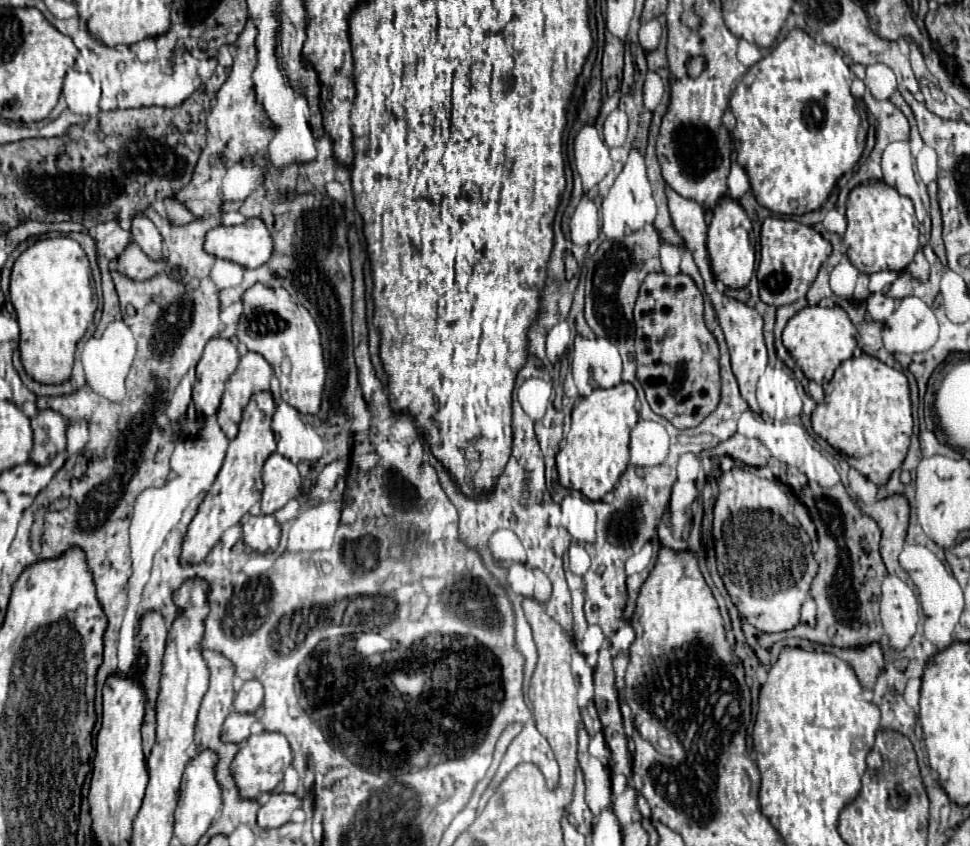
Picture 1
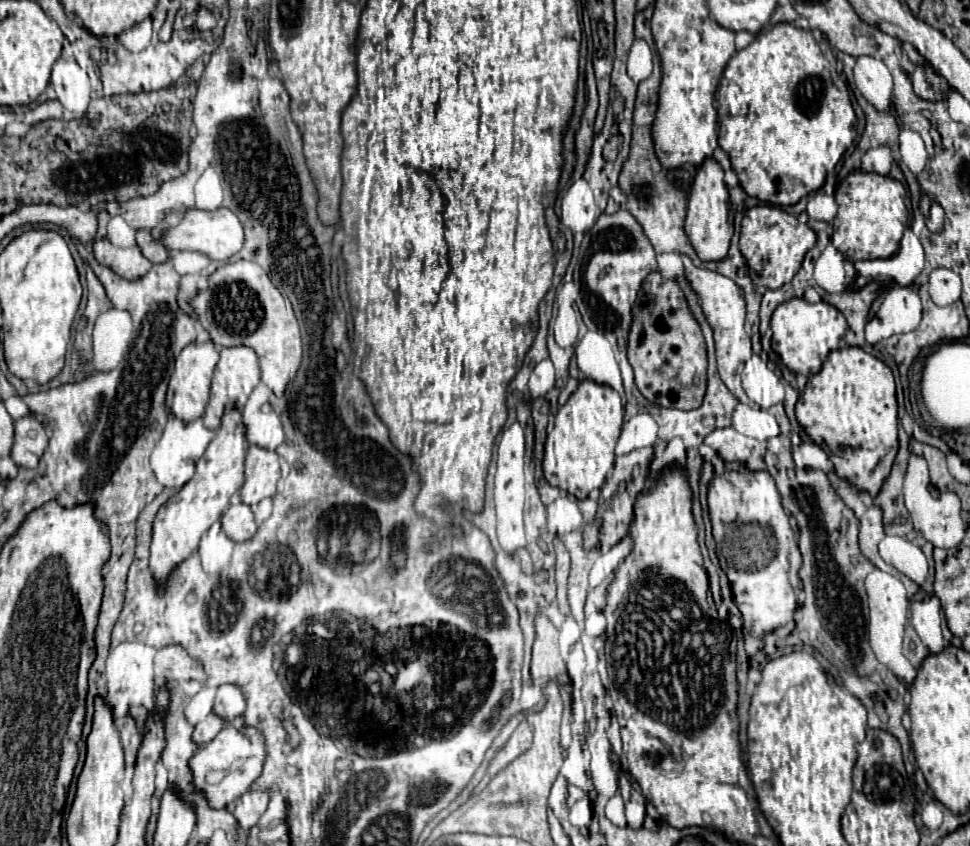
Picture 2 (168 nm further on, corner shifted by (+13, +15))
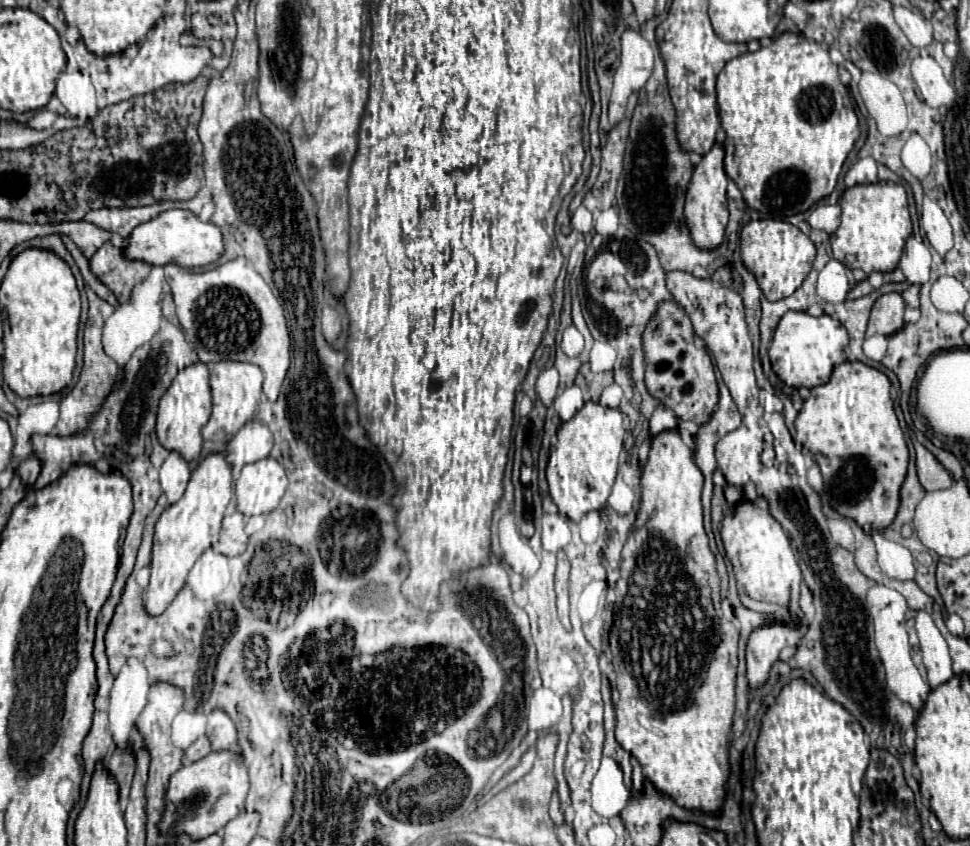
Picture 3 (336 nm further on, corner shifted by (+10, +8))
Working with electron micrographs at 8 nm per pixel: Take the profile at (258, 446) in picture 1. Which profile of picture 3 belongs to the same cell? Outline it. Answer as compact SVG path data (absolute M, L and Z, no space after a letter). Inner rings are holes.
M213 453L205 457L199 467L193 471L191 481L185 489L185 495L169 505L155 525L153 541L153 559L151 559L151 581L145 593L145 611L149 617L161 615L175 595L183 589L185 577L193 563L201 557L205 549L211 547L221 529L221 519L225 507L233 495L231 489L231 467L225 461L225 453Z

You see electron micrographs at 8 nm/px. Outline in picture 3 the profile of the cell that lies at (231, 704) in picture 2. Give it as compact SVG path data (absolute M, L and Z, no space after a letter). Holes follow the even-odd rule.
M211 711L207 721L207 733L211 751L231 751L237 745L237 729L225 711Z

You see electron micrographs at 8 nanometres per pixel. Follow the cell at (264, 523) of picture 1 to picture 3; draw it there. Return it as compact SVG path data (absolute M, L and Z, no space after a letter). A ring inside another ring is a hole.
M235 511L231 515L225 515L219 541L213 545L213 551L227 557L235 557L245 551L247 541L249 537L245 535L245 517L239 511Z

